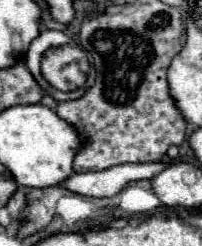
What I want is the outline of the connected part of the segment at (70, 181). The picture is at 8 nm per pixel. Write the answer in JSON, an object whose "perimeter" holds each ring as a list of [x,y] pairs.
{"perimeter":[[[124,163],[98,173],[74,173],[62,183],[62,187],[84,197],[114,197],[130,181],[152,179],[164,167],[168,167],[168,163]]]}

